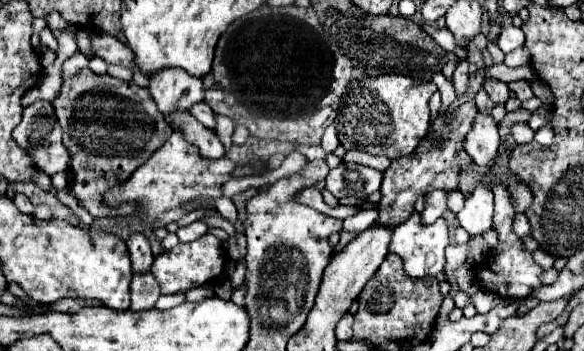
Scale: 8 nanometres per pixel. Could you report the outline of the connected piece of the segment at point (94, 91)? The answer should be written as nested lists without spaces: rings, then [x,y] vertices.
[[[82,69],[76,77],[62,81],[52,107],[64,129],[64,147],[70,153],[68,171],[72,185],[68,189],[78,203],[92,217],[136,215],[136,205],[126,203],[120,209],[112,209],[104,203],[104,195],[108,189],[122,185],[172,135],[172,123],[156,109],[150,91],[110,75],[96,75],[90,69]]]

